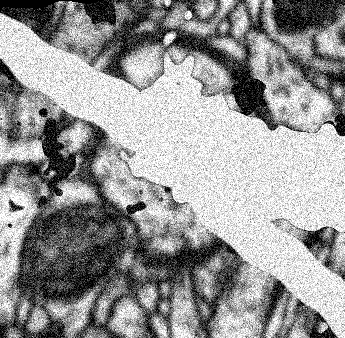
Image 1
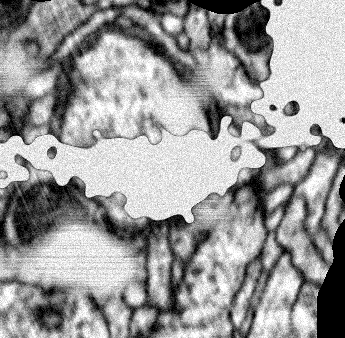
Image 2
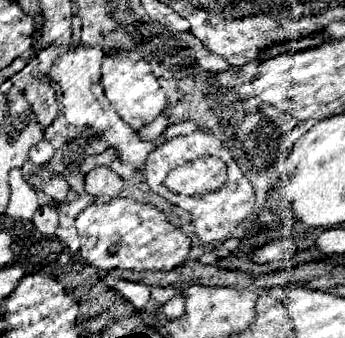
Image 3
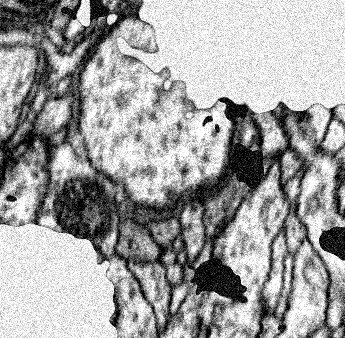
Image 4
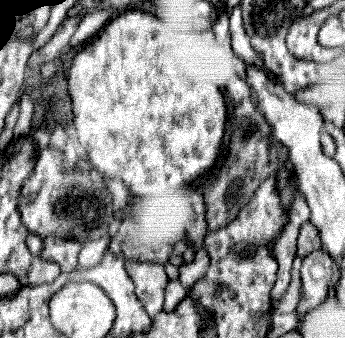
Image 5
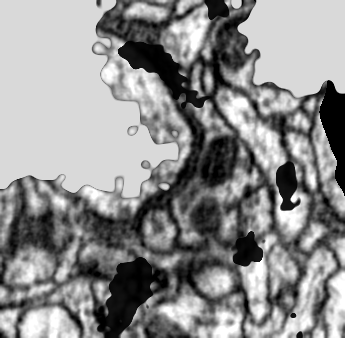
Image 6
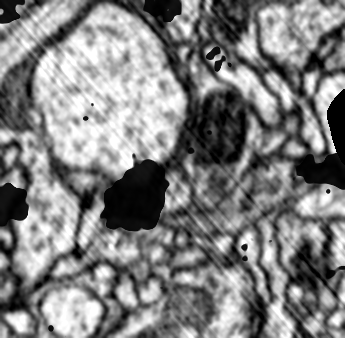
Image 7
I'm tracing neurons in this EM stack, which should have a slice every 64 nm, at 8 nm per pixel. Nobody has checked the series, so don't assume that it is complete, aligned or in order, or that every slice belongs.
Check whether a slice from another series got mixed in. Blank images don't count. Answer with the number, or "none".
3

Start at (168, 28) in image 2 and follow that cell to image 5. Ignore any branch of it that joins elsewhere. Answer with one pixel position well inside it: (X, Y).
(203, 16)

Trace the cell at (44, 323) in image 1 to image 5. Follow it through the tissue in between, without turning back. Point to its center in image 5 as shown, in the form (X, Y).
(65, 252)

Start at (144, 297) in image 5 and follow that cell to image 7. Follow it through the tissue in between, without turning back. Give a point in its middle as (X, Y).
(141, 272)

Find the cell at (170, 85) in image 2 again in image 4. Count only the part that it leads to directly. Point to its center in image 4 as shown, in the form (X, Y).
(149, 112)

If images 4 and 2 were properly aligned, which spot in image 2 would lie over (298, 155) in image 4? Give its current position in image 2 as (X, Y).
(268, 180)

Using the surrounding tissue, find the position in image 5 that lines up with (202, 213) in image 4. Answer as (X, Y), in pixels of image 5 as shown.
(202, 214)

